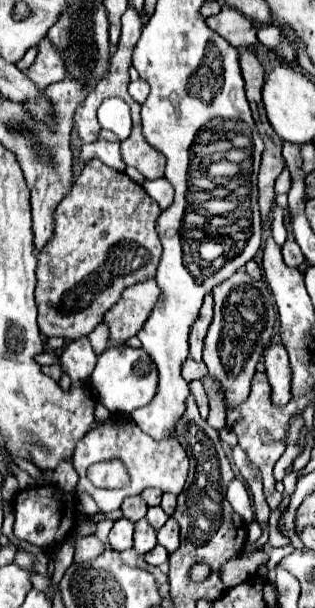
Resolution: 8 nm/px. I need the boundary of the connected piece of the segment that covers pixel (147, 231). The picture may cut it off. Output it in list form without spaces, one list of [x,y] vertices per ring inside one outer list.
[[[99,159],[85,163],[81,175],[73,181],[71,191],[55,209],[55,227],[51,241],[37,253],[37,287],[35,301],[39,309],[39,329],[45,337],[65,337],[67,341],[85,337],[103,321],[103,313],[111,309],[125,287],[155,277],[161,249],[155,233],[159,205],[145,189],[127,175],[109,169]]]

